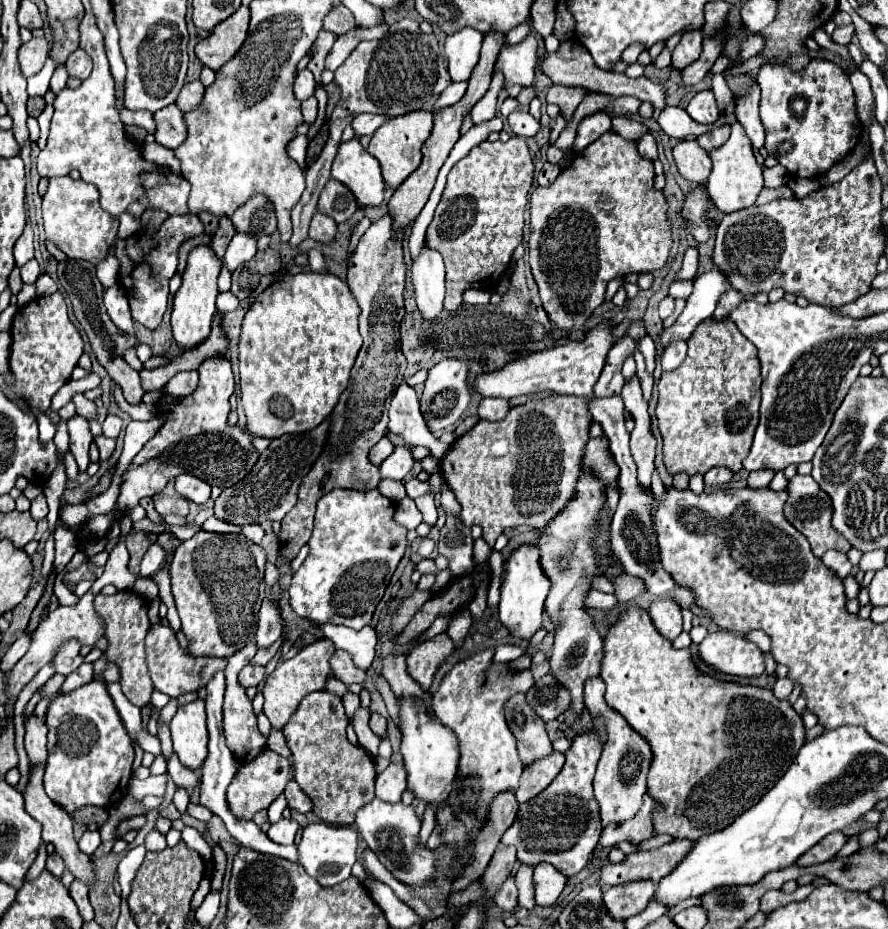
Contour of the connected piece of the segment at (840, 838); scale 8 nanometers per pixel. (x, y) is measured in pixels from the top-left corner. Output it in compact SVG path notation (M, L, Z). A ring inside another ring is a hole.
M831 832L829 836L825 836L825 840L821 840L821 844L817 844L817 848L811 848L809 852L805 852L805 856L801 856L801 860L797 860L799 866L815 866L817 862L827 862L831 860L845 844L845 836L843 832Z

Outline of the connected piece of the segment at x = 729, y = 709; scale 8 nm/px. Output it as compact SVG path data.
M641 606L621 610L619 618L611 624L603 640L601 678L607 684L607 704L623 714L651 744L653 762L647 774L647 792L661 804L655 816L657 834L697 840L723 830L775 786L805 742L803 720L787 702L779 702L767 688L725 682L699 672L691 650L675 650L673 644L657 632L647 610Z

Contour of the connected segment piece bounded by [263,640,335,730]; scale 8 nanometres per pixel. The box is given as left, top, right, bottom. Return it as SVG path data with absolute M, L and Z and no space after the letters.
M319 640L315 644L305 646L299 654L295 654L289 660L283 660L265 680L263 686L263 696L265 696L265 704L263 704L263 712L269 718L271 726L275 730L281 730L287 720L291 718L291 714L297 710L299 702L303 700L303 696L307 696L309 692L315 690L323 690L325 688L325 678L331 676L331 666L329 666L329 656L333 654L335 646L331 640Z

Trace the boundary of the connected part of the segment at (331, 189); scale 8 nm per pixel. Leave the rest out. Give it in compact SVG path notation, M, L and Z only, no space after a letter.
M329 180L319 196L319 204L317 204L317 210L325 216L331 216L335 222L345 222L349 220L355 210L359 208L353 192L341 184L339 180Z

